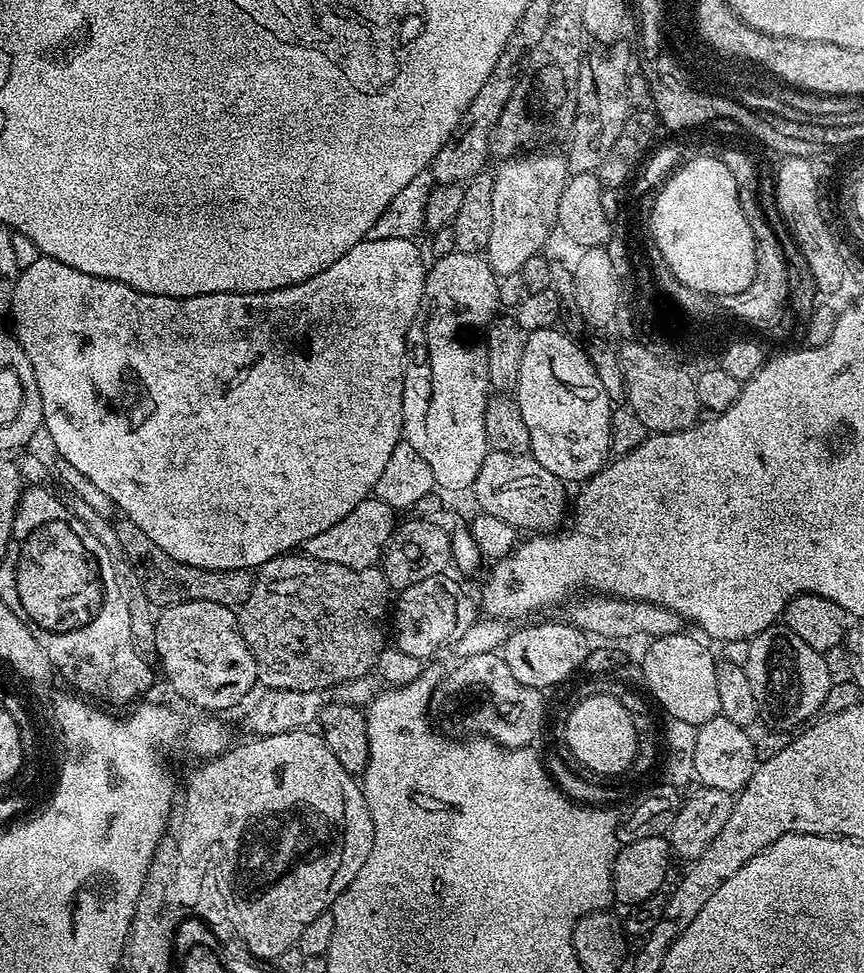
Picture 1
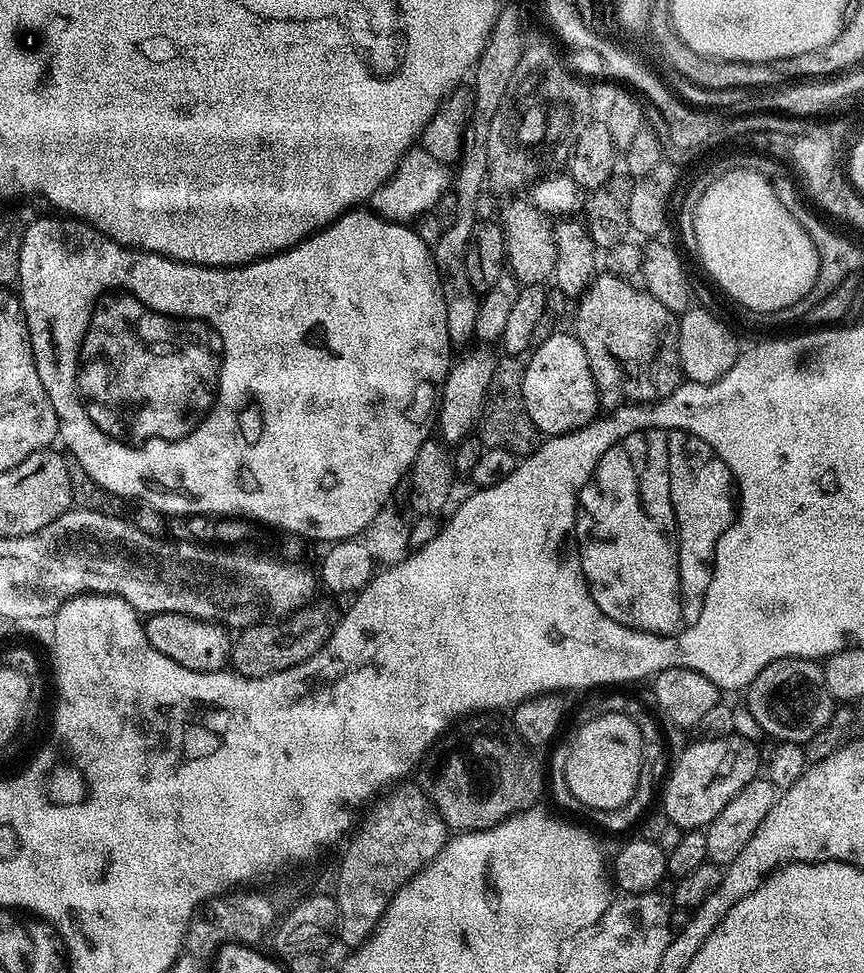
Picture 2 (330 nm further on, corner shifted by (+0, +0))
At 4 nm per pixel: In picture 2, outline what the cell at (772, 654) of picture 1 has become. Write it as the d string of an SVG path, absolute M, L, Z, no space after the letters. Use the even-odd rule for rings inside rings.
M775 660L766 665L753 678L746 689L746 707L754 718L758 718L758 726L773 741L789 740L803 745L826 722L830 722L834 711L834 701L824 684L824 670L819 663L810 660Z

